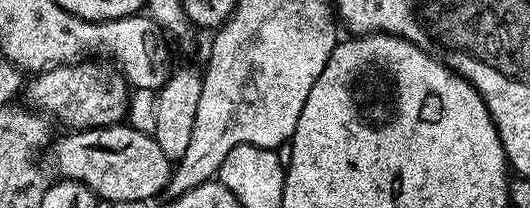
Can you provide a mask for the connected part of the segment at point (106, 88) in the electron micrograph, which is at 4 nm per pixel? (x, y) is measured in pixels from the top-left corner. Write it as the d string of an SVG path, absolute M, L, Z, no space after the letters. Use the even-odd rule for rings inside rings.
M79 60L64 66L51 66L31 78L34 79L31 82L29 79L24 86L25 101L35 111L66 126L62 128L71 131L95 130L97 126L112 126L125 119L122 117L126 114L132 90L121 70L109 61Z

